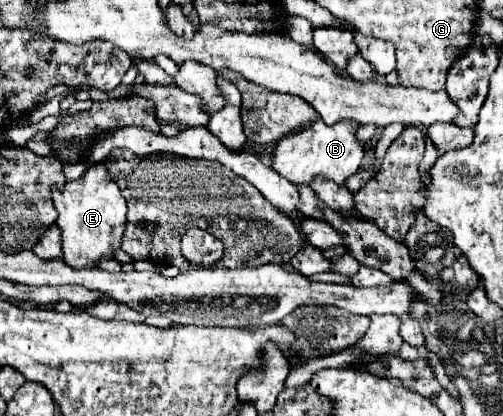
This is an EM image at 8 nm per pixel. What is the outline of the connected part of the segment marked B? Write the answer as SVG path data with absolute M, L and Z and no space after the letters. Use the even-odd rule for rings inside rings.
M314 121L312 127L280 139L274 153L272 153L272 169L284 175L294 185L310 185L316 175L322 175L338 185L344 185L350 175L354 175L364 157L362 143L356 139L354 121L340 121L336 125L326 125L322 121Z

